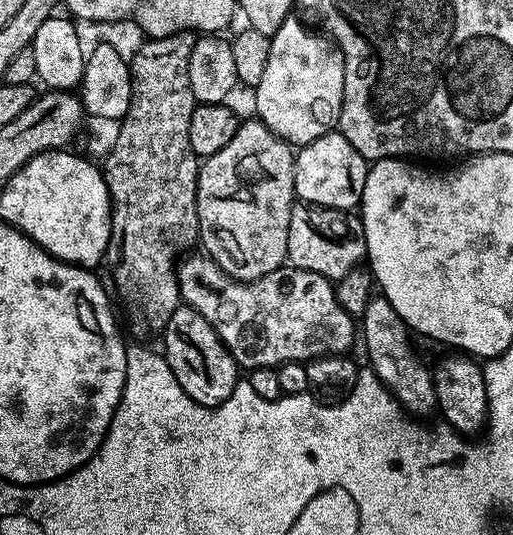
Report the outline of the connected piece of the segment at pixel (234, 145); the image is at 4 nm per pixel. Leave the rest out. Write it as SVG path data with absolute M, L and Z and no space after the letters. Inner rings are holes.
M258 119L250 120L244 120L240 124L237 135L233 135L233 139L229 139L229 143L225 143L225 147L221 147L221 151L217 151L217 155L206 158L200 164L199 178L197 179L198 244L200 246L203 244L202 252L210 257L213 263L217 263L217 267L221 267L221 271L226 273L232 281L256 281L273 271L284 268L287 261L287 244L289 243L289 215L291 208L297 203L295 196L295 153L292 146L282 141L273 131L269 131L269 127L265 127L262 121Z

